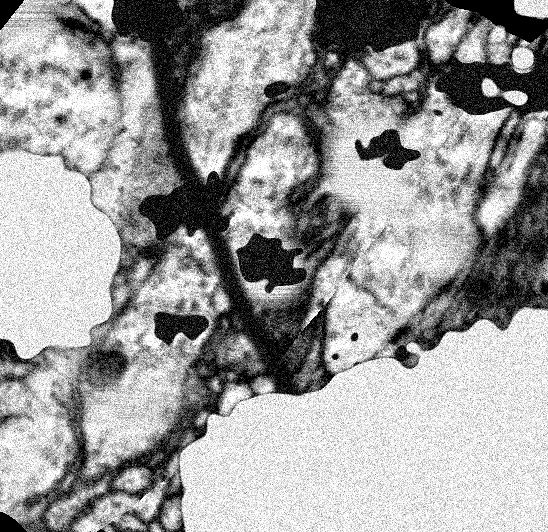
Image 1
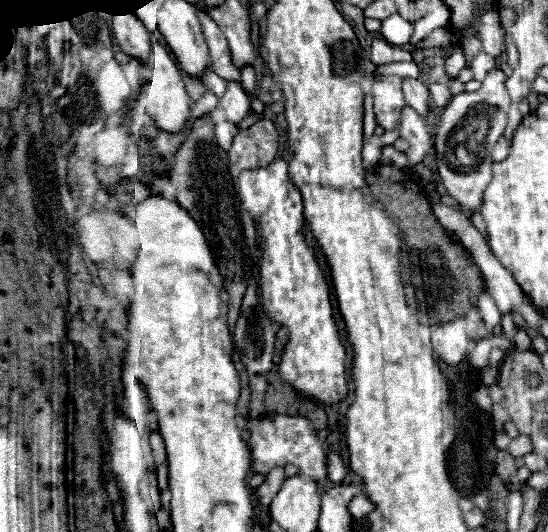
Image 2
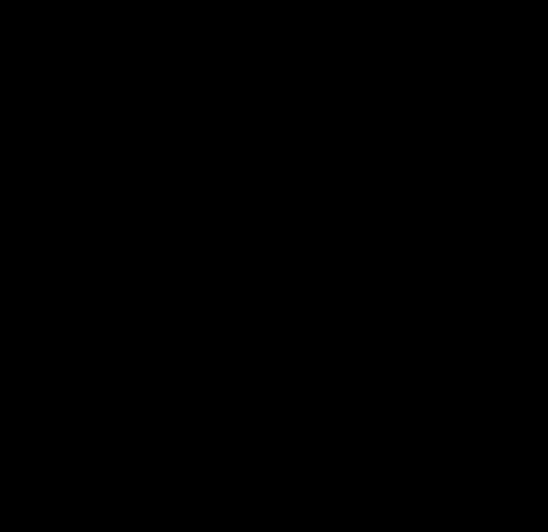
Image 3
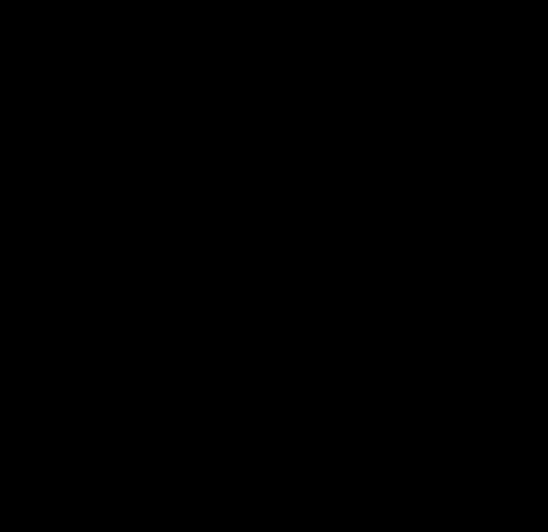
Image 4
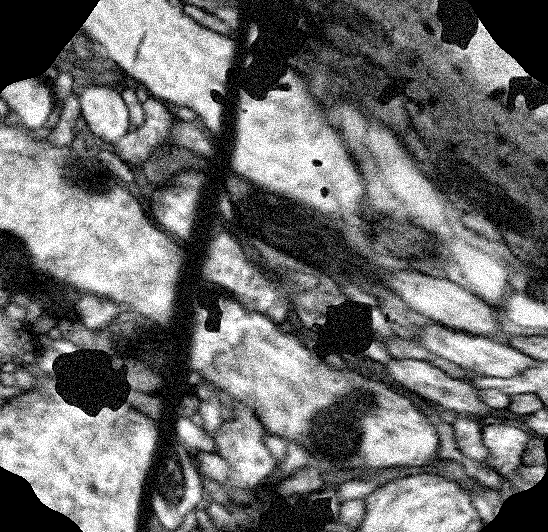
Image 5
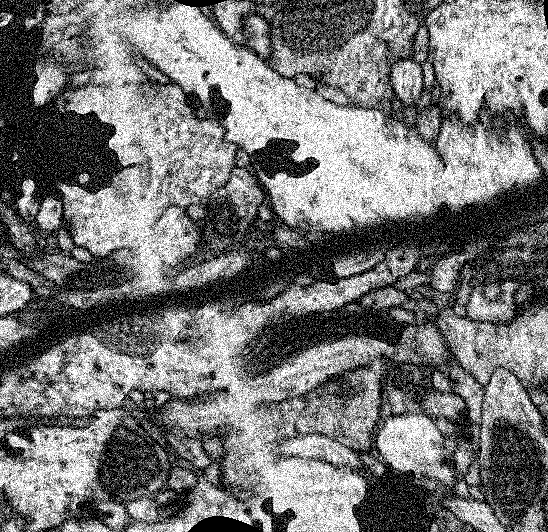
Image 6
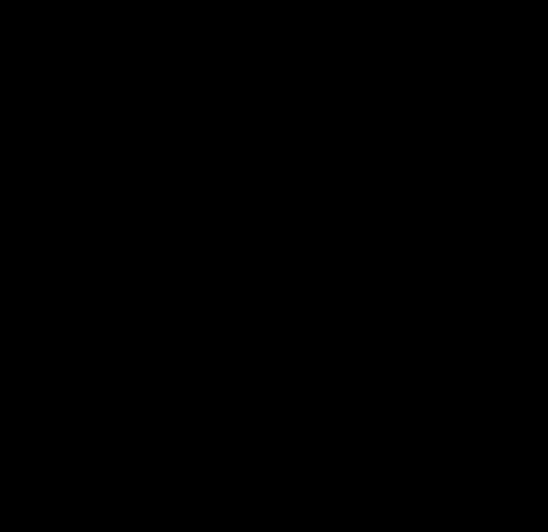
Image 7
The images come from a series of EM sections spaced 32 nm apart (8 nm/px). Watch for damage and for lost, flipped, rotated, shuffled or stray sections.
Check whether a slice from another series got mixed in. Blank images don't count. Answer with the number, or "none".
6

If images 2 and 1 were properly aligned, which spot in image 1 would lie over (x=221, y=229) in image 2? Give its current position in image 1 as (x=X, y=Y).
(x=281, y=332)

